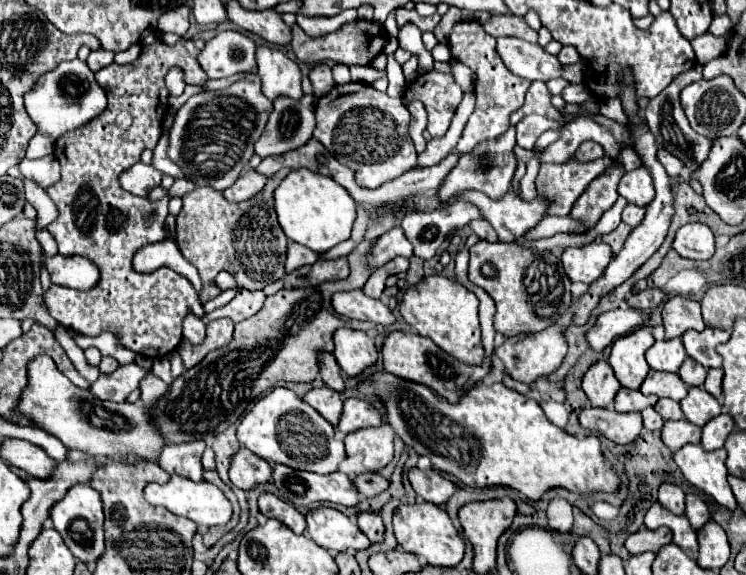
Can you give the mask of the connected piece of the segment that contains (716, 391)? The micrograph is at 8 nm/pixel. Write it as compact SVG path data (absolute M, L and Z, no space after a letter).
M720 368L708 370L708 378L704 382L704 388L706 388L706 392L710 392L716 398L722 396L722 370Z

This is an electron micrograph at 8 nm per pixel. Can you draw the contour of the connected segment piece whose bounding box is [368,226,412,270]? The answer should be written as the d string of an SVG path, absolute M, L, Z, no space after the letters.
M400 226L386 232L376 242L376 246L372 248L372 258L368 258L368 262L370 262L370 268L376 270L378 266L384 266L386 262L390 262L396 256L404 256L404 258L412 256L412 244L408 242L408 238L404 236L404 230Z

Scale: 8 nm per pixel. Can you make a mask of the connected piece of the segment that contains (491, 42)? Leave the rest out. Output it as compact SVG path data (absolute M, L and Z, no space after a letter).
M474 20L454 24L452 36L450 36L450 52L452 52L452 58L460 60L468 68L472 68L472 72L476 74L476 84L474 84L476 86L474 88L476 108L474 108L472 116L468 118L462 138L458 140L458 146L456 146L456 150L464 154L464 152L472 150L478 142L498 138L500 134L504 134L508 130L508 126L510 126L508 118L514 110L518 110L524 104L524 94L532 82L524 80L520 76L514 76L512 72L506 70L500 56L496 54L496 38L486 34L484 28Z

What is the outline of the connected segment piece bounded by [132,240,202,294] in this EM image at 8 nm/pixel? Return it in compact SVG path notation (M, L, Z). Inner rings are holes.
M174 240L146 244L144 248L136 250L134 260L132 260L132 268L136 272L148 274L148 272L154 272L160 266L168 266L168 268L176 270L178 274L182 274L184 278L188 278L194 284L194 290L198 294L202 292L202 280L198 276L198 270L182 256L182 252L180 252L180 248L176 246Z

